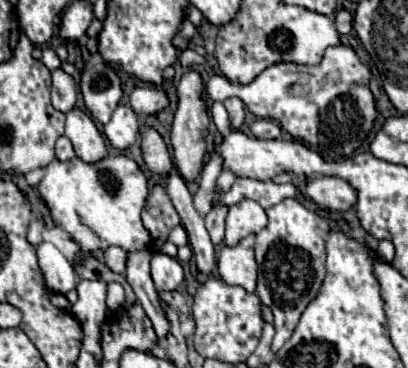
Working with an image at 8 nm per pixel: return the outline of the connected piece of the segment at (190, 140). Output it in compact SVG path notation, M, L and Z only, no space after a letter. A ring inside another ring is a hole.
M189 72L181 78L179 86L177 86L177 94L179 94L179 106L175 112L175 120L173 120L173 130L171 130L171 144L173 144L173 156L175 156L175 166L177 172L181 174L181 178L185 182L195 182L195 178L201 172L203 166L203 158L205 158L205 136L207 136L207 128L209 128L209 112L205 108L205 102L201 98L201 78L197 72Z

